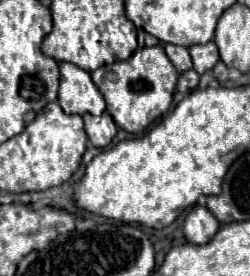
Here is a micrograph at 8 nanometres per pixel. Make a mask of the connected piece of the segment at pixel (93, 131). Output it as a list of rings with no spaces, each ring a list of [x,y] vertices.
[[[103,112],[101,116],[85,114],[83,120],[85,120],[85,132],[87,132],[89,140],[93,142],[93,146],[105,148],[111,144],[113,136],[117,134],[117,126],[107,112]]]

